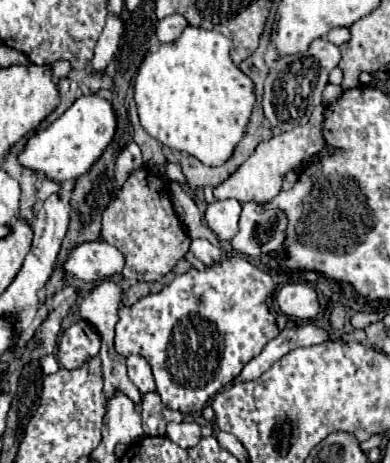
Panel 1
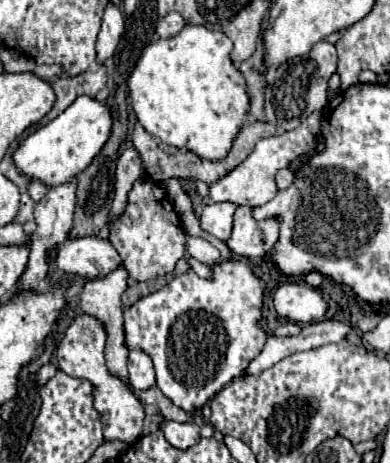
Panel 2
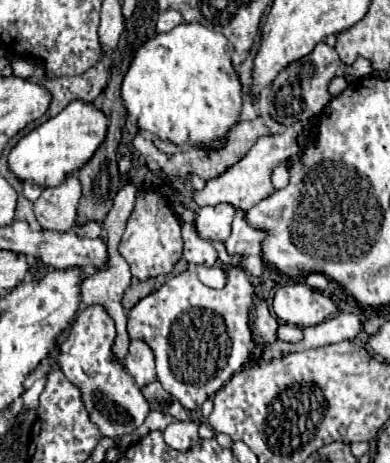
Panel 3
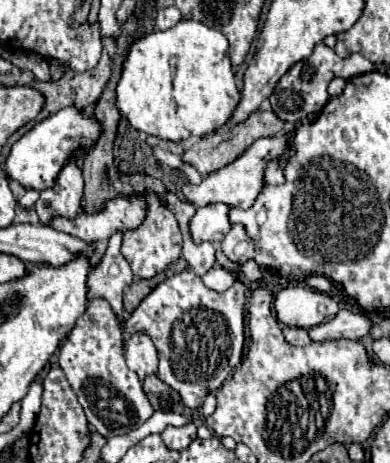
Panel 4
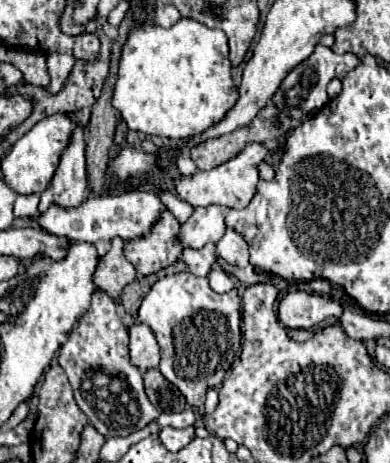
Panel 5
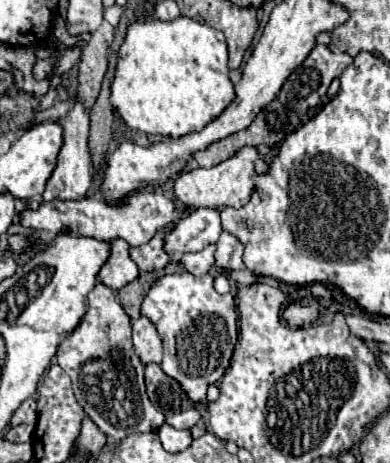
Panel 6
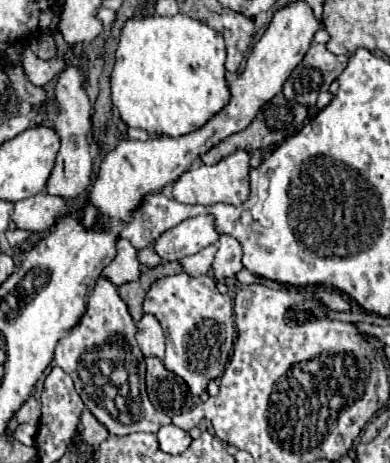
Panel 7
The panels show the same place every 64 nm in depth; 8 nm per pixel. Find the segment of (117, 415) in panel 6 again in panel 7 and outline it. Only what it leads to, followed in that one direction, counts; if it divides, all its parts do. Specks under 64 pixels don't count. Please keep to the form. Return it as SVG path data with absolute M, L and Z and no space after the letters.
M100 276L88 296L86 314L56 346L56 366L72 376L76 390L86 408L102 422L110 434L126 436L132 432L158 432L160 426L172 424L172 418L158 412L146 394L144 356L136 344L136 322L118 288Z

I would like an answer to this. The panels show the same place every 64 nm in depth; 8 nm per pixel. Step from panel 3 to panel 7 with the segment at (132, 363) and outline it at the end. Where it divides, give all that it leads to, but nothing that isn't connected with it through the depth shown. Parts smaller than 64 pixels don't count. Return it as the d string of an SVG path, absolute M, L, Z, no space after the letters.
M144 314L142 320L138 322L138 334L136 334L138 346L144 356L164 356L166 348L166 336L164 330L160 328L160 322L152 314Z

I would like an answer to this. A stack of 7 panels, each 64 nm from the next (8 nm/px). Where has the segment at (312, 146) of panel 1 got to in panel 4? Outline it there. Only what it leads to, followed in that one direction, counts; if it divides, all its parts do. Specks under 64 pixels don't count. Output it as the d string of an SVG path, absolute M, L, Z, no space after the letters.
M284 136L284 138L260 138L242 156L238 156L234 162L230 162L224 168L204 176L200 184L186 182L182 186L182 194L194 206L208 206L208 204L214 204L214 202L222 202L226 206L246 210L254 204L254 200L256 200L256 196L258 196L258 192L264 184L264 168L268 164L268 160L274 160L274 158L282 156L284 150L286 150L286 144L288 144L288 136Z

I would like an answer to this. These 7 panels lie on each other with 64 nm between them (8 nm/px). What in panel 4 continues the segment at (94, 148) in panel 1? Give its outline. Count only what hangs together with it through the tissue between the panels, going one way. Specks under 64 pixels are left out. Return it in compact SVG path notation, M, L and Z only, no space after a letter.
M64 108L46 120L38 122L30 132L26 132L10 150L8 160L4 164L4 170L10 180L22 184L26 190L46 190L54 186L54 180L60 172L60 168L66 164L66 160L72 154L82 154L84 148L90 148L96 138L100 136L100 124L94 118L84 118L80 110L76 108Z

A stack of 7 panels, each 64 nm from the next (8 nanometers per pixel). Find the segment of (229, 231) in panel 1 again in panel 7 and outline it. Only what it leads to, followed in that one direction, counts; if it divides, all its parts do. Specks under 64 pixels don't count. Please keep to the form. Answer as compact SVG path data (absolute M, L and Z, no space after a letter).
M194 216L164 232L154 242L154 252L162 258L162 262L178 262L184 256L196 254L214 244L216 240L218 232L214 230L212 216Z

